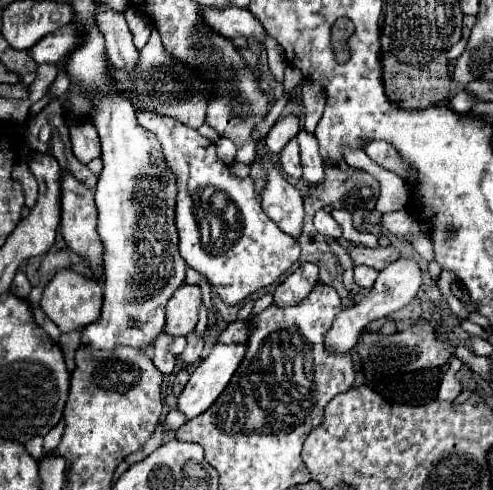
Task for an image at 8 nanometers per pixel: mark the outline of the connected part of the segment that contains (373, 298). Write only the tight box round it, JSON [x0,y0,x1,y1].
[324,259,422,353]

